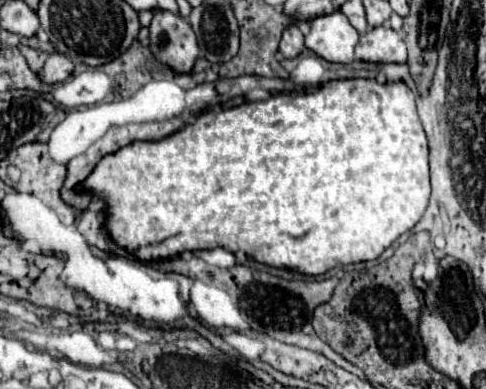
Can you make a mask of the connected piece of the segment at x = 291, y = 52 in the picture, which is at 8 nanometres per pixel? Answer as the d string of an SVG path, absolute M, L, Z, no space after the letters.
M289 25L289 27L283 31L283 39L281 39L279 51L281 51L281 55L287 57L287 59L293 59L293 57L297 57L297 55L301 55L301 53L305 51L303 33L301 33L295 25Z

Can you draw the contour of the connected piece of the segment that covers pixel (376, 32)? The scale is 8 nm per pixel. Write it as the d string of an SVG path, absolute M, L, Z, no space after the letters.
M391 27L371 29L369 33L361 35L355 47L355 59L369 63L405 63L407 47L401 35Z

